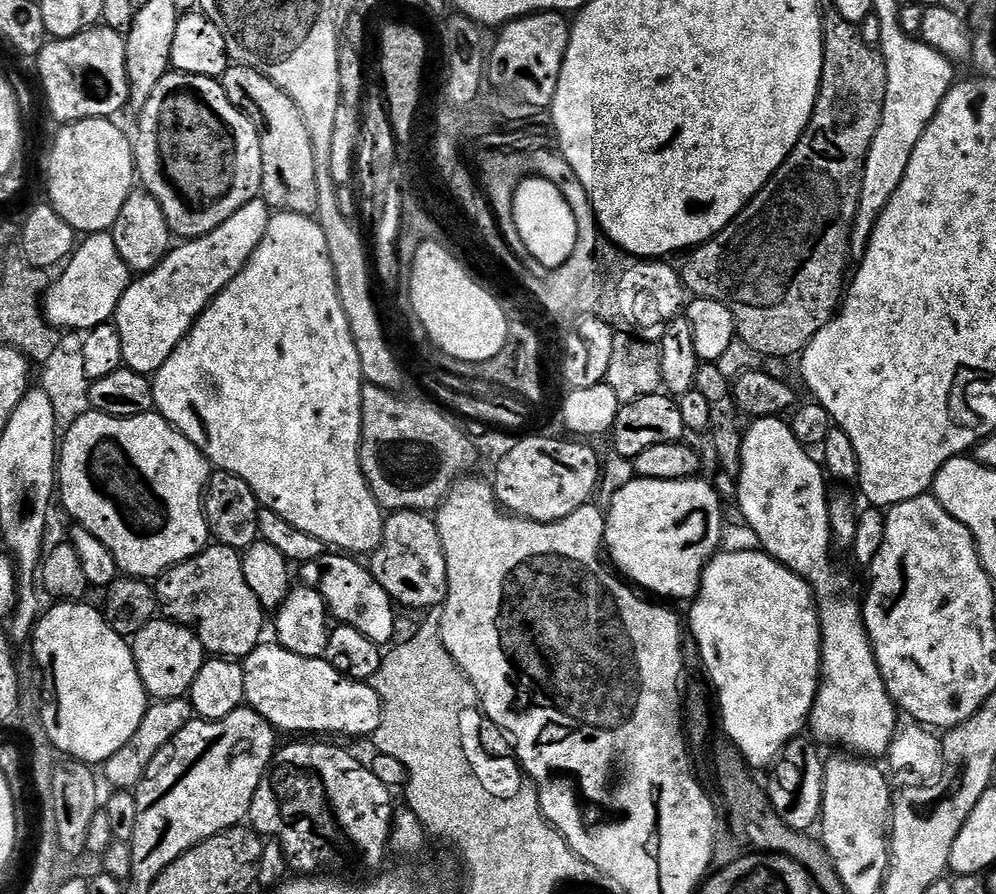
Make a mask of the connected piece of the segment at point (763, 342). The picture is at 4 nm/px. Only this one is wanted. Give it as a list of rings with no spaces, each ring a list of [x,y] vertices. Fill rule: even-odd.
[[[835,10],[829,11],[824,16],[824,61],[822,62],[820,92],[816,96],[816,105],[812,111],[812,120],[808,124],[808,129],[800,135],[800,141],[794,146],[792,153],[784,159],[783,166],[768,179],[764,189],[717,236],[712,237],[705,244],[699,245],[689,255],[693,256],[689,258],[688,265],[682,268],[685,289],[693,297],[701,300],[722,302],[722,306],[726,306],[726,310],[730,310],[730,314],[734,318],[737,337],[763,357],[799,357],[808,347],[808,343],[818,334],[818,330],[822,330],[831,322],[842,303],[842,297],[846,292],[846,277],[849,275],[848,256],[850,257],[852,247],[854,218],[858,214],[858,198],[862,190],[864,163],[866,162],[866,154],[870,150],[870,142],[874,142],[874,134],[878,134],[878,126],[882,122],[882,106],[886,102],[887,81],[886,66],[879,51],[863,41],[857,25],[852,24],[846,18],[842,18]]]

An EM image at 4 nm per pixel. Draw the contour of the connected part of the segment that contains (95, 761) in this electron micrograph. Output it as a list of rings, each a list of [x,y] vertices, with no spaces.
[[[56,602],[53,604],[56,605],[49,612],[47,609],[37,621],[30,639],[32,656],[36,659],[37,666],[44,671],[44,728],[42,728],[42,732],[47,736],[57,753],[74,760],[83,760],[86,764],[100,766],[105,760],[118,754],[118,750],[122,750],[122,746],[126,746],[126,742],[130,742],[130,738],[134,738],[134,730],[138,730],[138,726],[142,726],[142,718],[148,709],[150,697],[142,686],[142,678],[138,674],[138,666],[134,662],[131,643],[108,625],[103,611],[99,607],[91,608],[88,602]]]

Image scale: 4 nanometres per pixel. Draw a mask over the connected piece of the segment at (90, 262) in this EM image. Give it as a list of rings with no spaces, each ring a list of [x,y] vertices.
[[[111,231],[85,235],[62,271],[64,273],[57,278],[56,285],[53,288],[51,285],[42,296],[44,319],[53,328],[83,334],[94,326],[109,323],[115,317],[118,302],[122,294],[126,294],[130,283],[130,270],[122,254],[118,254],[118,246],[114,246]]]

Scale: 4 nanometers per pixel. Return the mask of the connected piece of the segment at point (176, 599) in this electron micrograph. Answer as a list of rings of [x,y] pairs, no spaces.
[[[209,543],[194,558],[163,572],[154,587],[159,615],[190,629],[205,653],[240,662],[262,642],[266,613],[242,574],[242,555],[237,549]]]

